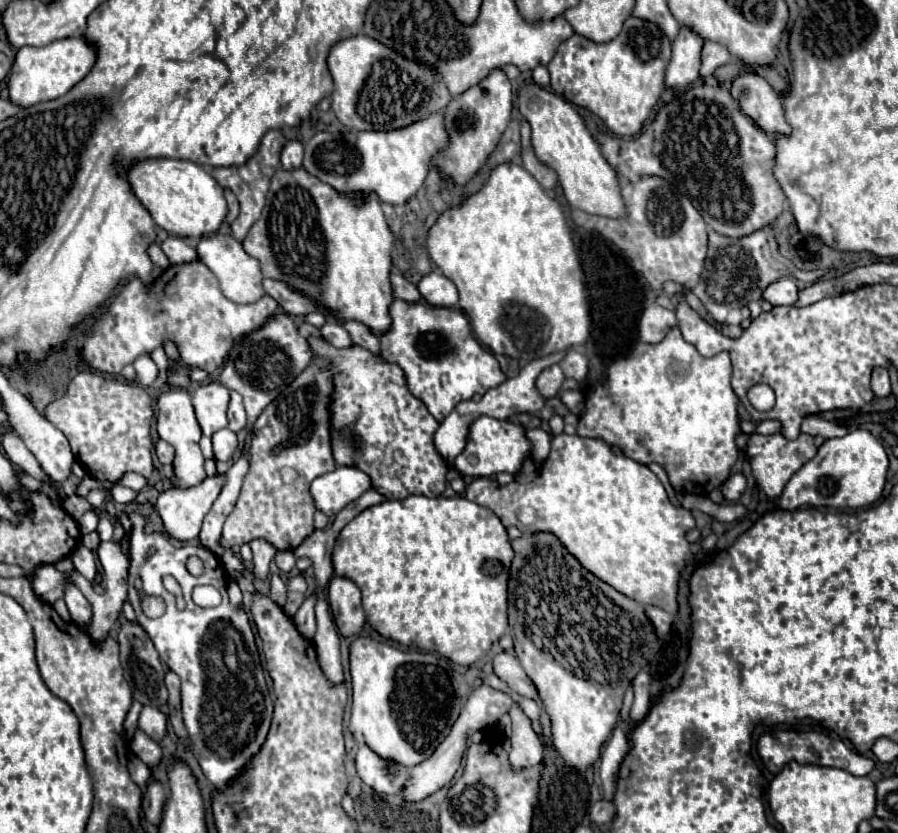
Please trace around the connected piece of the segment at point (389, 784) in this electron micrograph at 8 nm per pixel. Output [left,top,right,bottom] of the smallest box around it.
[357,745,409,793]

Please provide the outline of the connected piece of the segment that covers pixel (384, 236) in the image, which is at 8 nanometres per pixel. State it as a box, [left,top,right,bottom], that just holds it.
[243,169,393,335]

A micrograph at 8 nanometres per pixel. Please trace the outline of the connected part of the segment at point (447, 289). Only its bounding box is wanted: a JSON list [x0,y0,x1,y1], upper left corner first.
[417,271,457,307]

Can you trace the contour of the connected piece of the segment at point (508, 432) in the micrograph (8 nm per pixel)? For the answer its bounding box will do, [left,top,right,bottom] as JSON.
[453,415,531,477]

